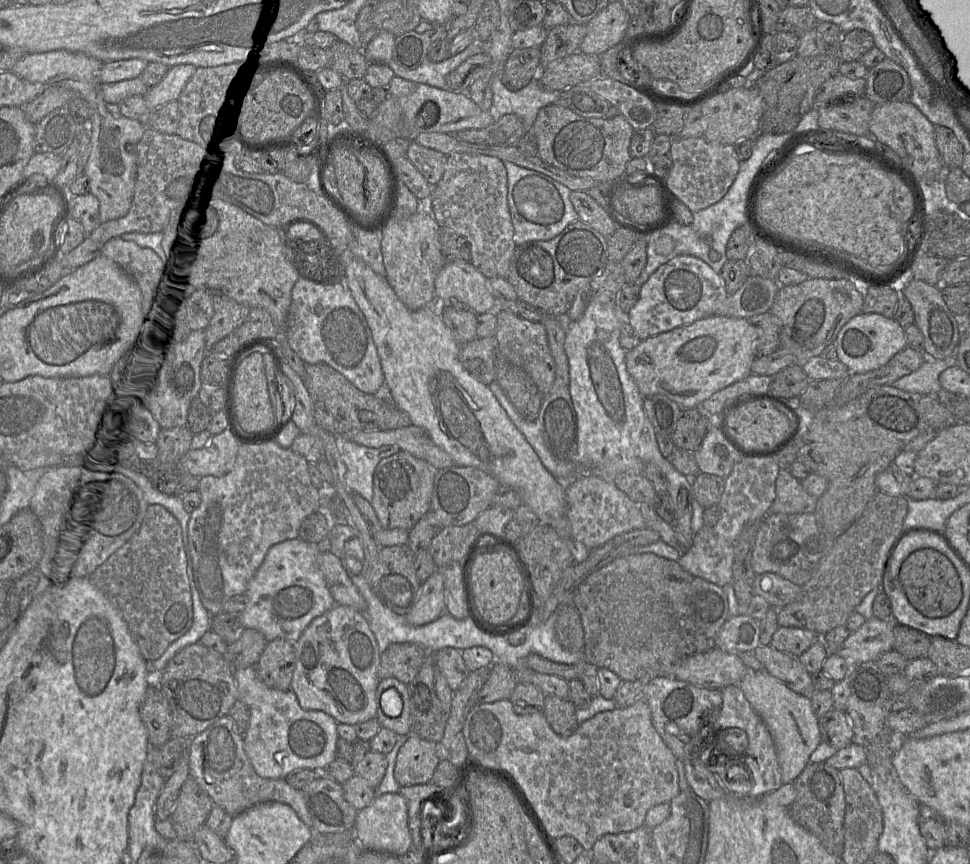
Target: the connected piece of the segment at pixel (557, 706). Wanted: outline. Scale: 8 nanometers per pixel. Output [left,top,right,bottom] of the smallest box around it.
[543,696,578,737]

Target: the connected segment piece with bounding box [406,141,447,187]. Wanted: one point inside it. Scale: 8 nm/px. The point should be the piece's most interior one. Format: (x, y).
(430, 163)

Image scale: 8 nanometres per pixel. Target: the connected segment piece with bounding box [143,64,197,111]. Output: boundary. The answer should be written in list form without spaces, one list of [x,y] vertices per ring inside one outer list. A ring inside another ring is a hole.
[[[191,64],[169,67],[164,78],[150,87],[143,96],[148,108],[154,111],[171,101],[177,101],[196,69],[197,67]]]

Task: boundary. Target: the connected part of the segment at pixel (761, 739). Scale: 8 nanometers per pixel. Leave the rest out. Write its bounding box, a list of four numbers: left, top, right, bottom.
[709,685,783,797]

